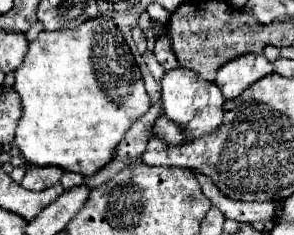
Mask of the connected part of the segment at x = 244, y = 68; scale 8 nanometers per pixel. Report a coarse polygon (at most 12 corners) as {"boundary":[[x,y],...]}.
{"boundary":[[262,54],[238,56],[218,70],[216,84],[230,100],[274,66]]}

